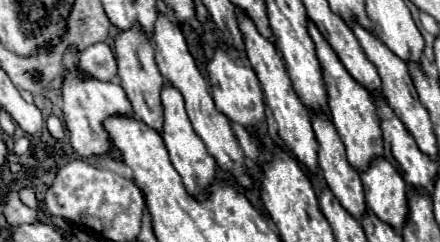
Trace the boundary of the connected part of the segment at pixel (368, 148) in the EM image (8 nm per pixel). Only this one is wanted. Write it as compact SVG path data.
M308 20L308 34L310 34L310 38L312 38L314 46L316 46L316 58L318 58L320 66L322 66L324 86L326 86L326 94L328 94L328 110L330 110L332 122L336 126L336 132L338 132L340 140L346 146L348 162L356 170L364 170L372 162L372 158L382 156L382 152L384 152L382 138L380 138L380 120L376 118L376 106L374 106L374 102L370 98L370 92L350 76L350 72L338 60L336 52L332 50L332 46L320 34L320 30L316 28L316 24L312 20Z

